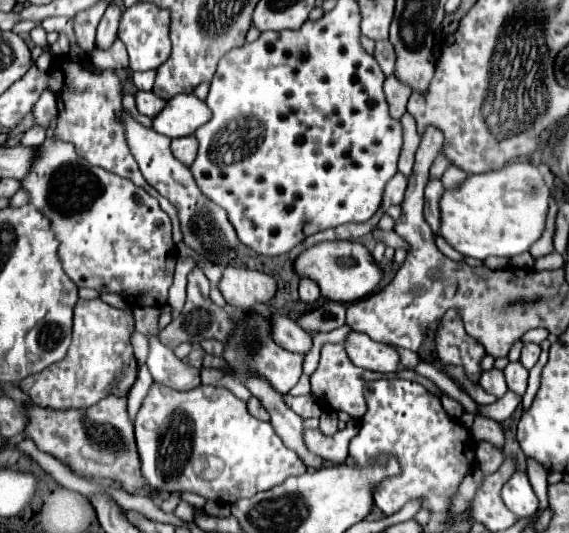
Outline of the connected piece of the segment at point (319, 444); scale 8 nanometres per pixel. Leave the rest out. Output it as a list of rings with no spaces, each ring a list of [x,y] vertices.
[[[349,421],[347,427],[343,431],[337,431],[335,435],[323,435],[321,431],[305,431],[305,443],[313,453],[339,465],[347,461],[347,445],[357,433],[359,421]]]

